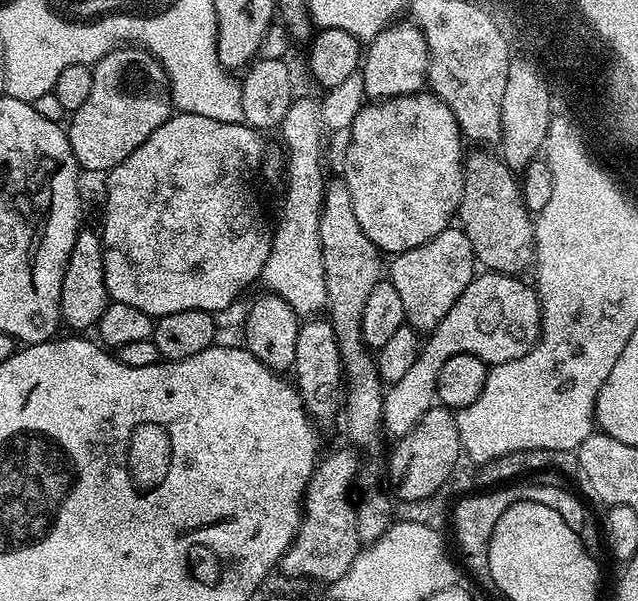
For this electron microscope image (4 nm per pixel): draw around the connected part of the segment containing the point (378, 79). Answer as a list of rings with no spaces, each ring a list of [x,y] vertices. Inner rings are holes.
[[[396,20],[374,37],[366,46],[361,61],[364,75],[364,91],[375,101],[388,101],[390,97],[404,97],[418,93],[428,84],[431,55],[427,52],[427,40],[418,25],[410,20]]]

